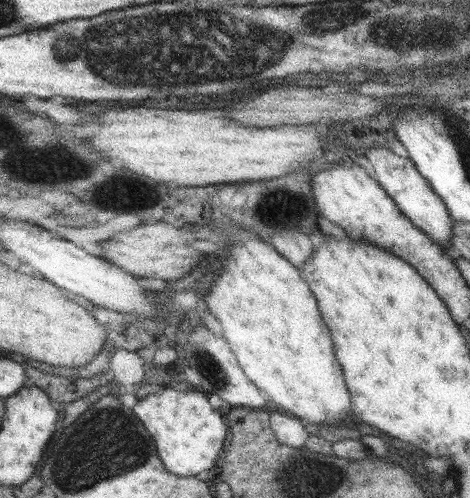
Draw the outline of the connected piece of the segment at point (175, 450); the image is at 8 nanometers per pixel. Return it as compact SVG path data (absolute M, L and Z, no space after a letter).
M164 386L160 393L142 398L133 411L154 438L158 457L170 474L178 477L197 476L216 466L220 452L224 450L229 428L226 418L212 408L207 393L192 386L190 392Z

